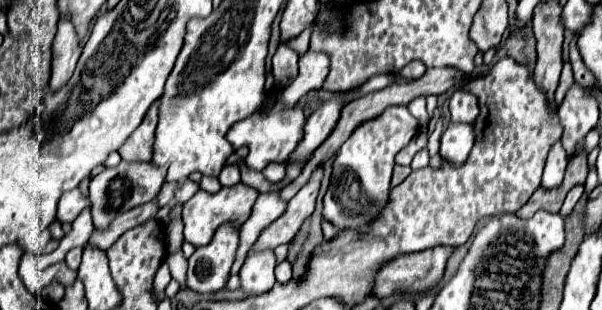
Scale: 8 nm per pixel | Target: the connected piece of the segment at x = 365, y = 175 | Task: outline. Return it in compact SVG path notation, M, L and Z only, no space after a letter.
M388 107L388 111L384 111L380 117L362 123L336 155L332 181L324 195L324 219L338 231L350 229L356 233L366 233L390 199L394 157L416 133L418 119L410 115L408 107Z

